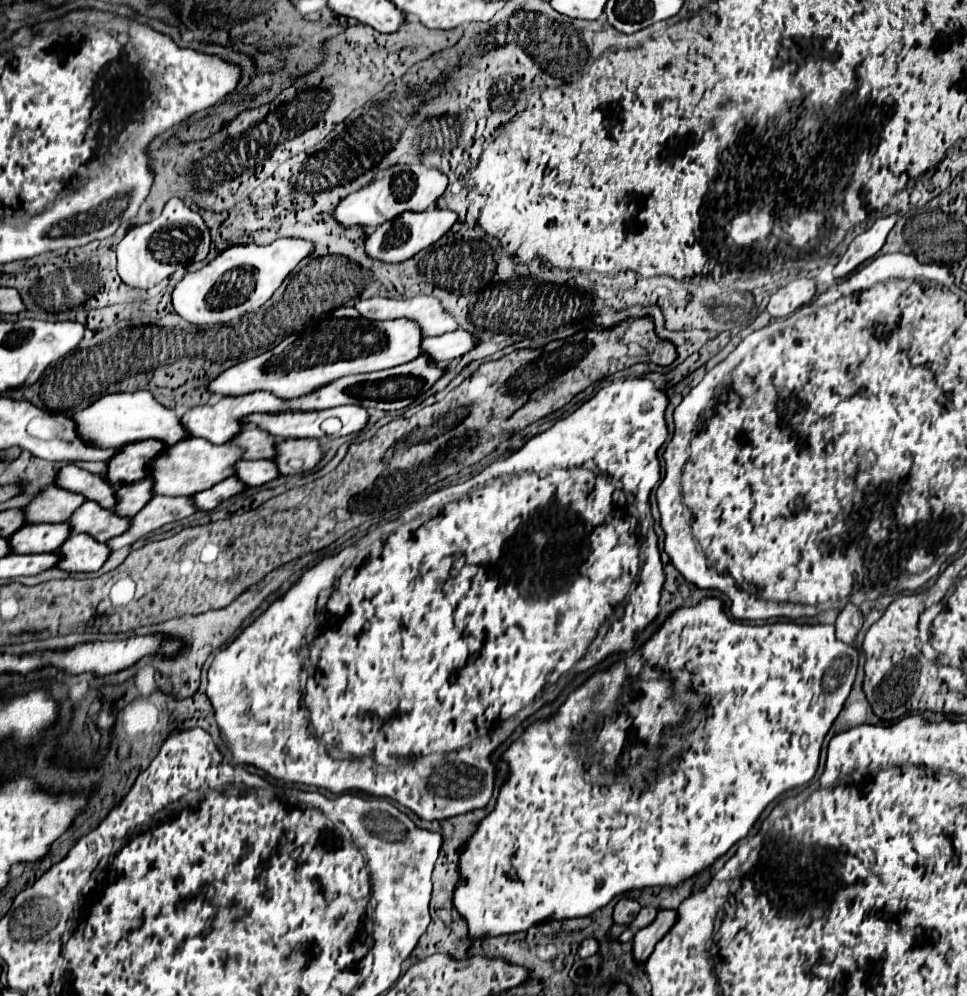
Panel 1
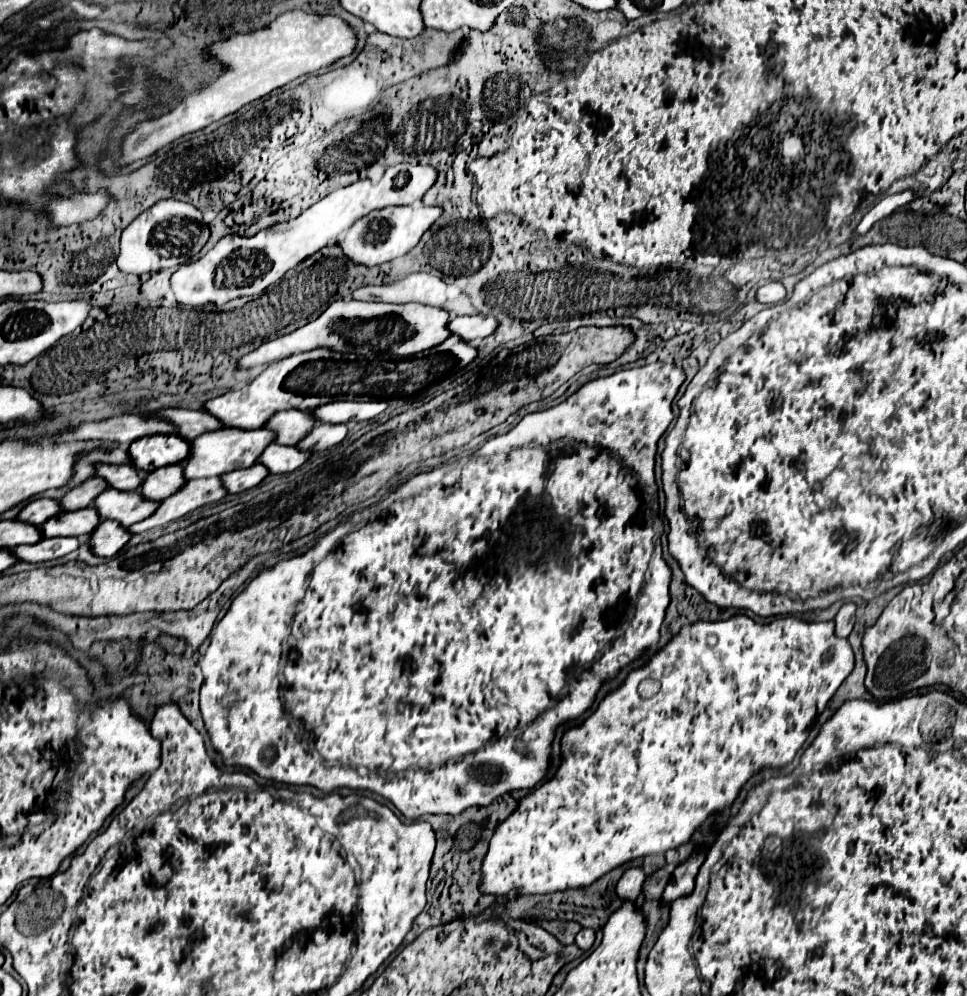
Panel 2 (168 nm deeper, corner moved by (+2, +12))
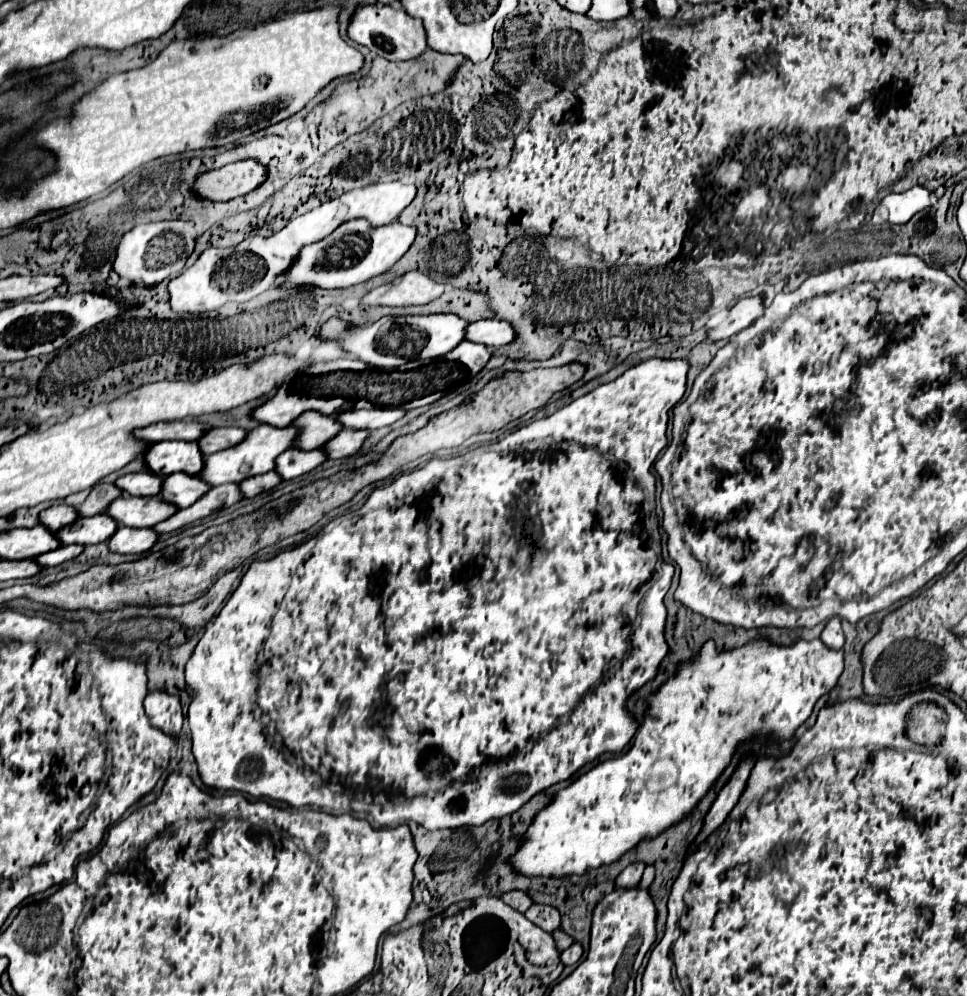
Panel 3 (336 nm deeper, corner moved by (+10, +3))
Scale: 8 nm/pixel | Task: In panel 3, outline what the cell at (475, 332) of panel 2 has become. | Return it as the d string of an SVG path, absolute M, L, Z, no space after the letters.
M488 318L488 320L472 322L468 326L466 338L490 348L500 348L516 338L516 330L512 328L510 322L504 322L500 318Z

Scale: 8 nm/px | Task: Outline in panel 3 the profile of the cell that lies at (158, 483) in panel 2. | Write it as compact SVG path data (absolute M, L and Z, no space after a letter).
M178 472L164 478L160 496L162 500L176 504L178 508L188 508L192 506L192 502L200 500L200 496L204 496L210 488L212 486L208 486L208 482L204 482L202 478Z

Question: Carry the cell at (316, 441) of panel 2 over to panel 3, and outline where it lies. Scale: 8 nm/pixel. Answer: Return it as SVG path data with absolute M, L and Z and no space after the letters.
M344 428L330 442L326 442L324 450L328 452L328 458L346 458L346 456L354 454L368 440L368 436L370 436L370 430Z

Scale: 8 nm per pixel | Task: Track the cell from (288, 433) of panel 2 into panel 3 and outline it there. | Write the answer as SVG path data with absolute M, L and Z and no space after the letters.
M304 412L292 424L300 430L294 444L294 448L300 450L314 450L324 446L324 442L334 438L344 428L334 414L328 416L320 412Z

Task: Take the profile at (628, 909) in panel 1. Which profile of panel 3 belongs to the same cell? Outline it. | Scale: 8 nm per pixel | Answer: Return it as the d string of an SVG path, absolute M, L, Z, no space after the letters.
M636 862L636 864L630 864L628 868L624 868L620 872L620 876L616 878L616 888L624 888L624 886L636 886L642 878L642 872L644 872L646 864L644 862Z

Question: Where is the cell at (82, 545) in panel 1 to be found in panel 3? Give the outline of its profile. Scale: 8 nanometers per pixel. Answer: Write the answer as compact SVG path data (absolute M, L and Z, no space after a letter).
M120 526L116 534L108 540L112 552L118 554L142 554L148 552L158 540L156 530L152 528L124 528Z

